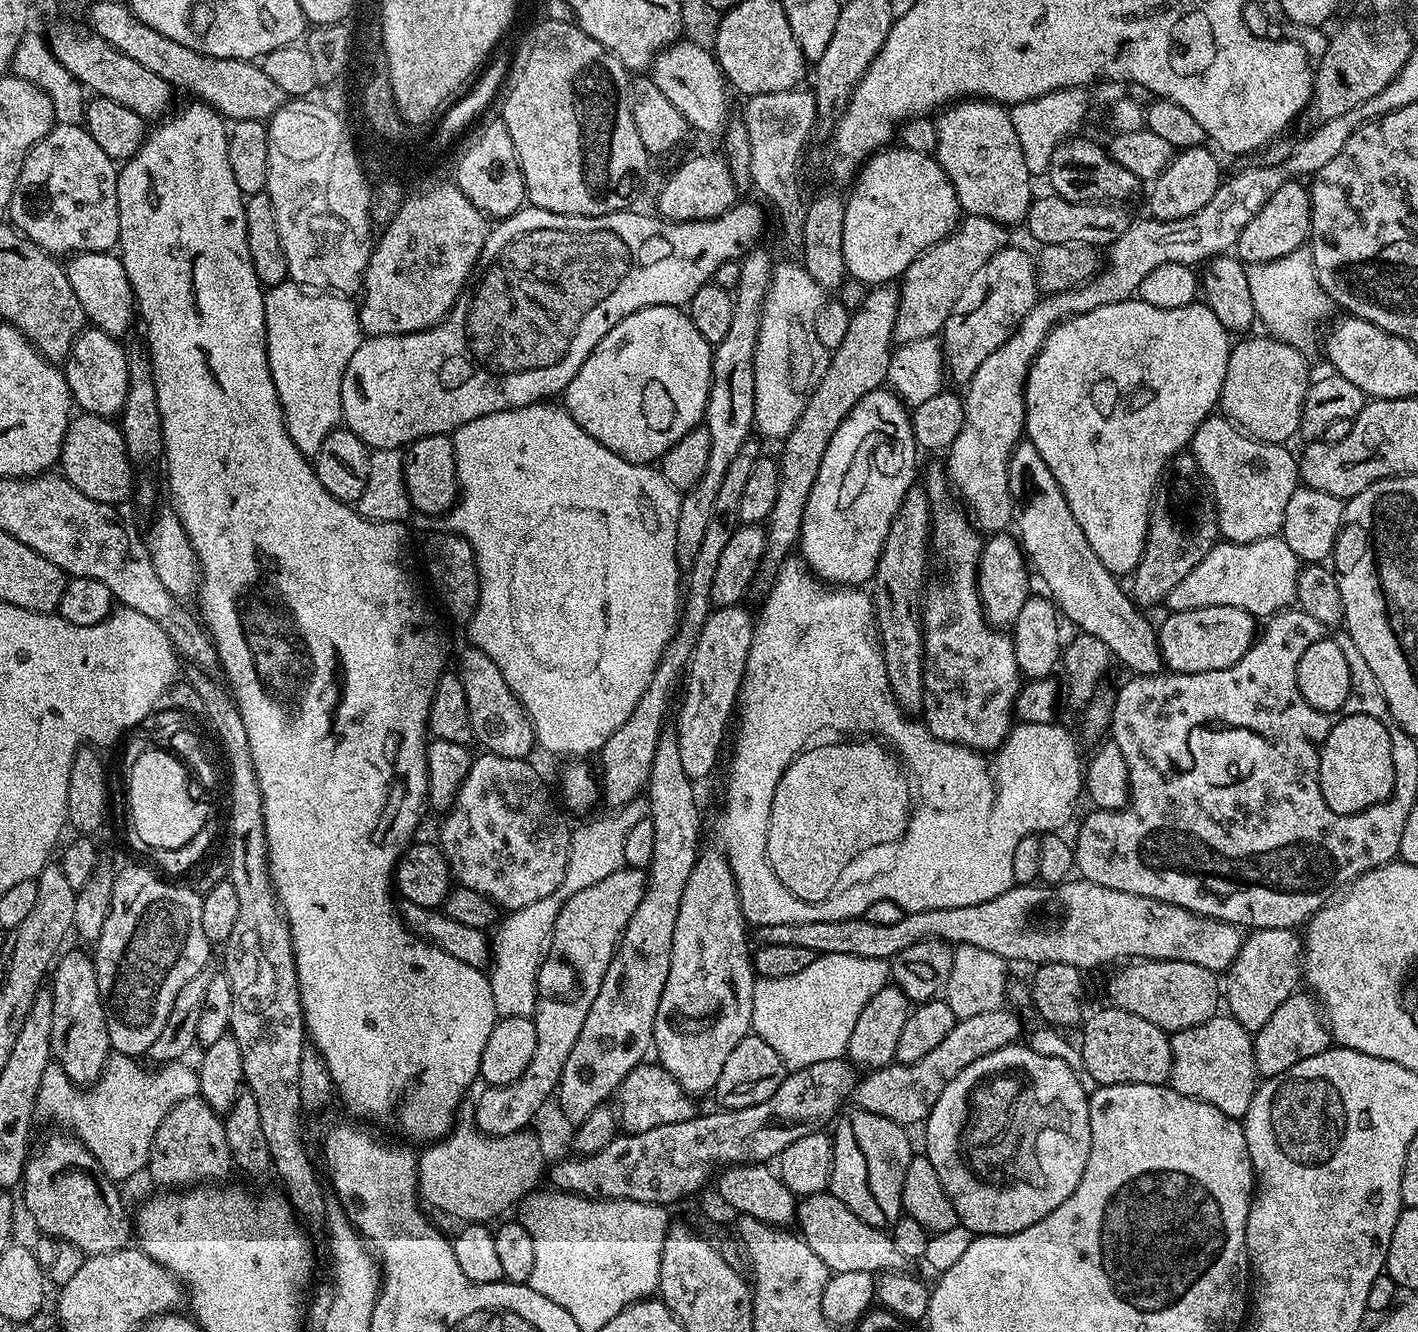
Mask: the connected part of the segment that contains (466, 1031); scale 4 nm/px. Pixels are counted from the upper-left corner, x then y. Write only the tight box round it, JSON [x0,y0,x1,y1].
[116,102,498,1142]

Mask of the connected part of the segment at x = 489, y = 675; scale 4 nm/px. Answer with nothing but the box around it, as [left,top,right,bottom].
[458,646,537,758]

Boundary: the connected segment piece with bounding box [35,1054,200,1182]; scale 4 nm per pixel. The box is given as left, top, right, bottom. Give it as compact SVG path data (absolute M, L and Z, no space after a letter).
M119 1054L109 1055L104 1063L102 1074L87 1090L81 1090L73 1084L62 1069L58 1066L49 1066L42 1074L40 1089L36 1095L35 1111L48 1120L57 1120L61 1129L67 1130L71 1135L77 1136L90 1150L96 1159L105 1177L112 1182L128 1180L135 1172L143 1173L148 1163L148 1152L152 1149L154 1138L158 1134L158 1126L162 1126L162 1118L170 1112L172 1107L186 1098L197 1095L200 1090L198 1071L188 1062L173 1062L159 1065L156 1073L144 1072L139 1059Z

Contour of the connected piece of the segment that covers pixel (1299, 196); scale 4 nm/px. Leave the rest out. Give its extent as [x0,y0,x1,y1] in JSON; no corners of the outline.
[1234,178,1312,265]

